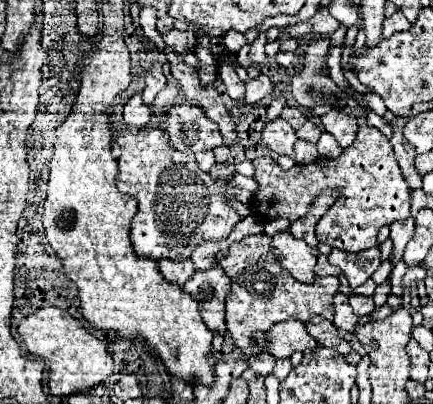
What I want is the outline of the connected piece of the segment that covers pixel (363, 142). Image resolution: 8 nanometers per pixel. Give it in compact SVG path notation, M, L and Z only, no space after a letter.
M362 126L354 144L348 146L338 158L320 158L312 164L294 164L288 172L284 172L272 156L264 156L254 160L254 168L254 180L260 184L260 190L252 198L252 210L262 222L282 214L294 222L308 212L318 192L326 188L340 190L342 196L318 220L316 238L344 252L374 248L380 226L410 216L410 190L394 158L392 144L374 126Z

